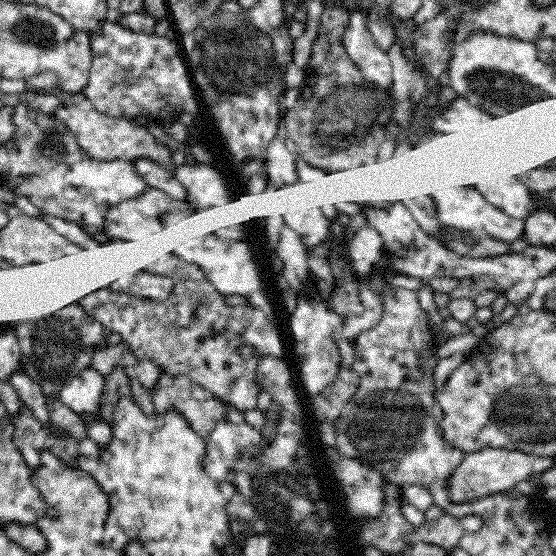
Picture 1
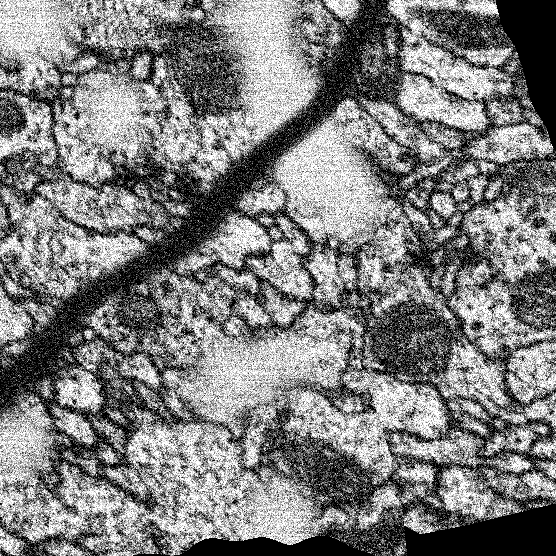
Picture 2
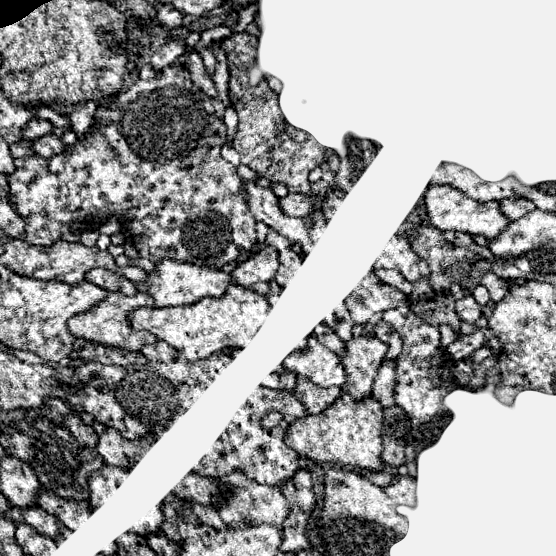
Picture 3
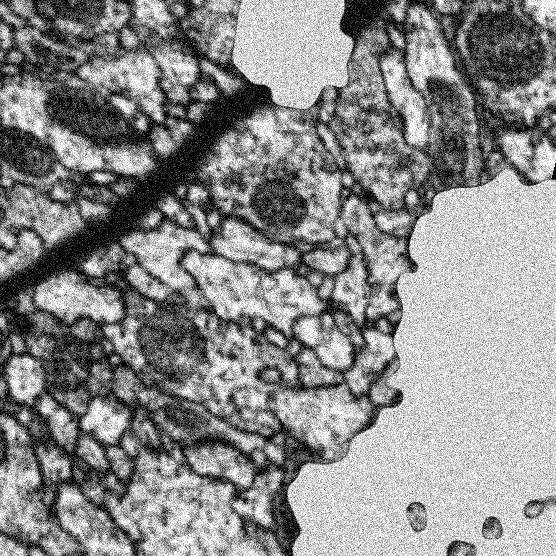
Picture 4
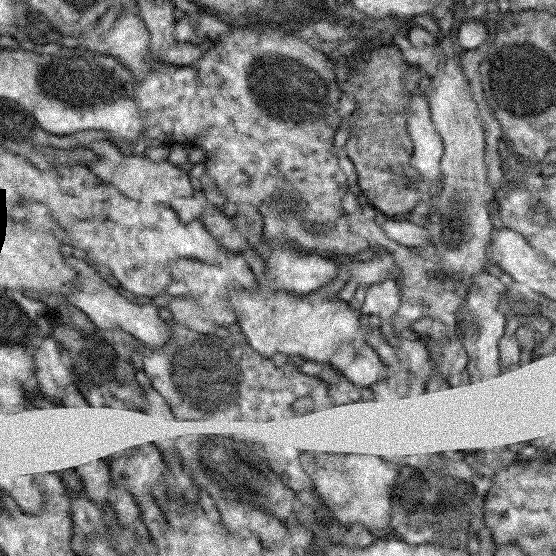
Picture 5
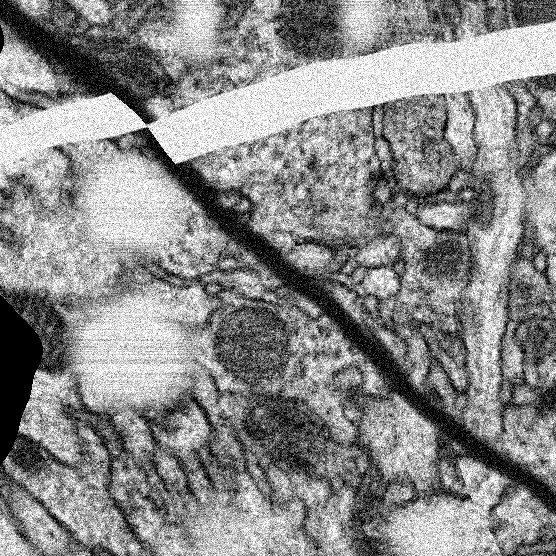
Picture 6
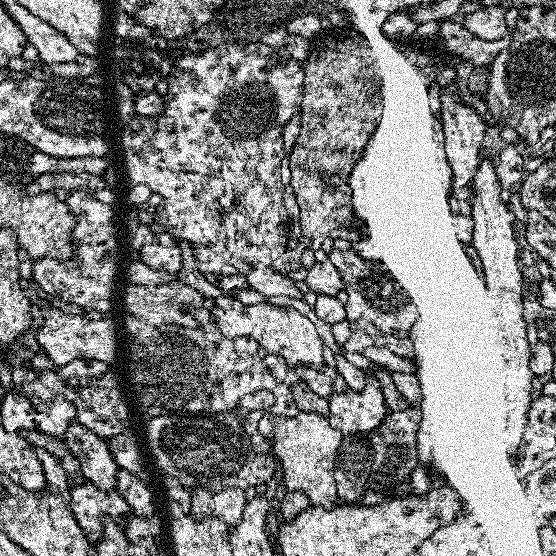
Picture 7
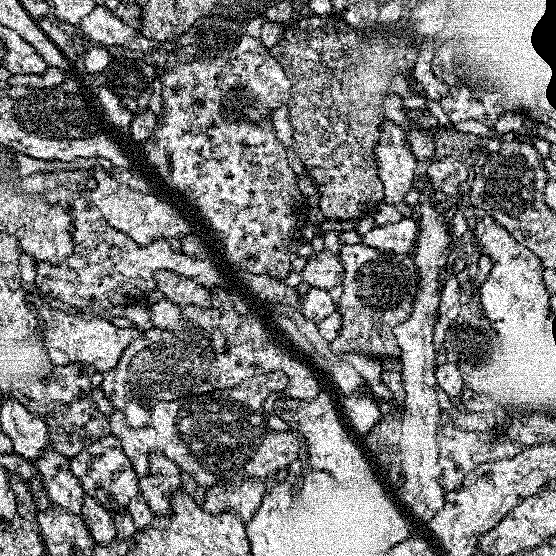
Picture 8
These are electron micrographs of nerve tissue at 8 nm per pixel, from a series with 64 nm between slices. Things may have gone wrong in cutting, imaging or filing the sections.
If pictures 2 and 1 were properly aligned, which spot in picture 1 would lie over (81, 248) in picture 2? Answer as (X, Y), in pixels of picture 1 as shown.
(85, 174)

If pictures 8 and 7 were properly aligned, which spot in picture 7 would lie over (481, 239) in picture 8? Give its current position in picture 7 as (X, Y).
(540, 237)

